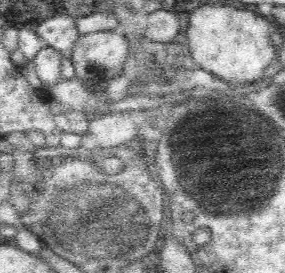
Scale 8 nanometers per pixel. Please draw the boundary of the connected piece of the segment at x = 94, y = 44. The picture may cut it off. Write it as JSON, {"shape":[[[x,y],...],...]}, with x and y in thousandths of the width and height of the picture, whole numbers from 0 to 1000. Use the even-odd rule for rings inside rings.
{"shape":[[[421,88],[400,110],[277,128],[249,209],[263,282],[372,308],[428,271],[456,161]]]}

